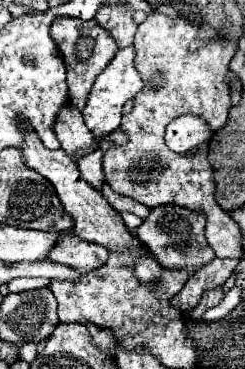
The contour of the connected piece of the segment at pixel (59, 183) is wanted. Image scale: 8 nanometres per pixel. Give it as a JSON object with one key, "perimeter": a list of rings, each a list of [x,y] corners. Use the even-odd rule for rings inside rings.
{"perimeter":[[[25,135],[25,143],[21,145],[21,153],[23,153],[23,161],[29,169],[41,173],[47,181],[53,183],[65,211],[73,217],[73,231],[77,235],[81,235],[87,241],[99,243],[99,245],[107,247],[109,251],[121,251],[121,249],[133,249],[133,247],[139,249],[141,247],[137,237],[123,225],[117,211],[103,199],[103,195],[99,191],[95,191],[91,185],[87,185],[87,181],[79,175],[77,163],[63,149],[51,151],[41,143],[41,139],[37,135]]]}

